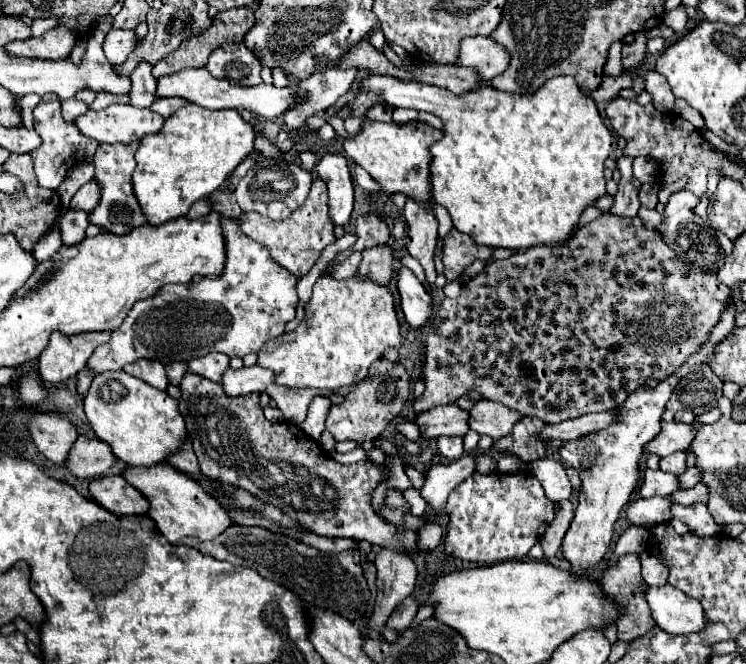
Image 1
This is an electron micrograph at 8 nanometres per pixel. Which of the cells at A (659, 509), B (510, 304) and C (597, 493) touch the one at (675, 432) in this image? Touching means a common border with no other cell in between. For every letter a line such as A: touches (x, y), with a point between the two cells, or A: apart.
A: apart
B: apart
C: touches (654, 437)

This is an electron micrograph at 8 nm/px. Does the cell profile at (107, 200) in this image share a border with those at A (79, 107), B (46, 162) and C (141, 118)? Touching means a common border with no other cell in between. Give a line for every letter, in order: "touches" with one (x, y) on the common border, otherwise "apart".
A: apart
B: touches (95, 151)
C: touches (118, 143)

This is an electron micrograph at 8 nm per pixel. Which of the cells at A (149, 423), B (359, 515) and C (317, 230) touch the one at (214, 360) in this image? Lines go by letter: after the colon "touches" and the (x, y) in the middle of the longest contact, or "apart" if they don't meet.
A: apart
B: touches (203, 377)
C: apart

